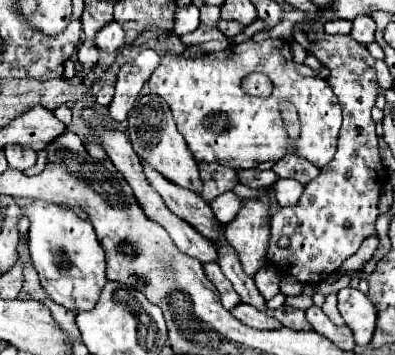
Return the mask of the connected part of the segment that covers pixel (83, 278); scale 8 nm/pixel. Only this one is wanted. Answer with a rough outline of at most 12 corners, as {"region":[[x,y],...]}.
{"region":[[44,199],[30,219],[32,263],[50,299],[92,309],[108,281],[92,223]]}

